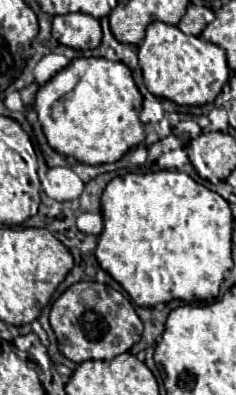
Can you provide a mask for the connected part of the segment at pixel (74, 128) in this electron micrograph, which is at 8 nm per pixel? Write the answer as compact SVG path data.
M76 58L68 68L60 70L54 78L40 86L36 94L36 112L42 124L44 136L52 150L58 154L76 158L89 165L110 164L120 160L128 150L144 140L144 126L140 122L142 96L132 80L132 72L122 62L112 62L106 58Z

